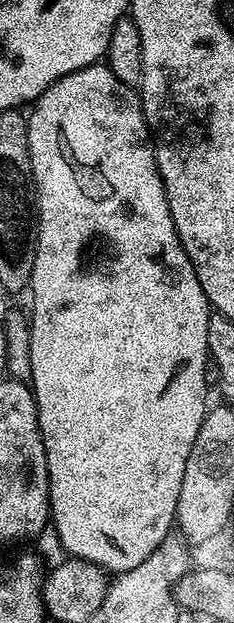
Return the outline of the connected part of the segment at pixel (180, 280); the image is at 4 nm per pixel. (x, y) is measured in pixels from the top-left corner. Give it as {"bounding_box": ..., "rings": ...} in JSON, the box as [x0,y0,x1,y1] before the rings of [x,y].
{"bounding_box":[27,65,213,573],"rings":[[[92,65],[73,71],[70,75],[58,79],[56,83],[50,83],[39,98],[34,100],[31,109],[27,115],[27,152],[31,158],[35,178],[37,242],[29,284],[29,386],[35,394],[40,433],[43,435],[47,458],[50,518],[68,556],[96,563],[108,573],[122,573],[141,565],[141,561],[148,559],[158,549],[164,537],[172,534],[181,481],[185,477],[185,461],[189,461],[193,441],[197,441],[197,433],[201,429],[205,414],[203,374],[209,360],[207,334],[213,308],[207,302],[201,289],[201,281],[197,281],[197,273],[173,225],[163,179],[159,176],[155,153],[149,142],[149,128],[147,123],[139,123],[139,118],[143,116],[143,100],[137,94],[136,88],[122,83],[106,66]]]}

